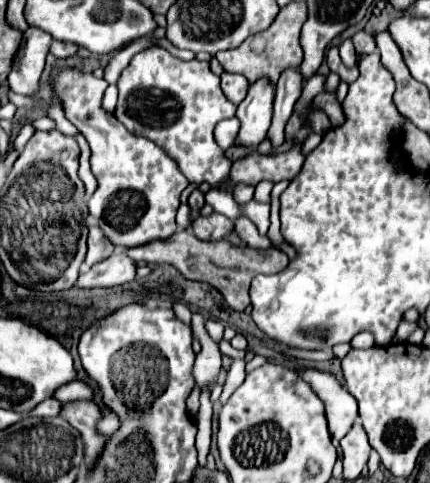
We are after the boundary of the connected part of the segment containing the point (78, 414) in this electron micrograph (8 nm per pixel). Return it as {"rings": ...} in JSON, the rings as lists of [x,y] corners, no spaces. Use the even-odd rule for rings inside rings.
{"rings":[[[68,401],[62,405],[60,417],[64,417],[74,429],[80,431],[82,441],[86,445],[86,455],[84,455],[84,465],[92,467],[94,459],[98,459],[100,451],[104,449],[106,437],[100,437],[96,433],[96,423],[100,421],[100,409],[94,401]]]}

